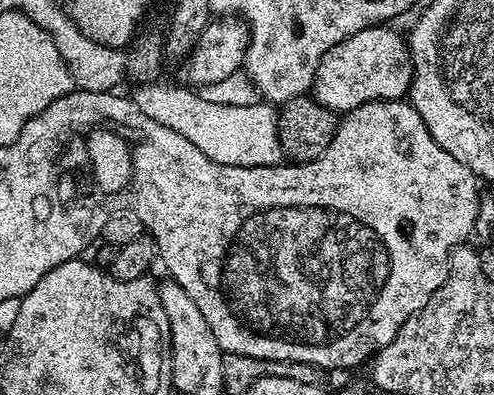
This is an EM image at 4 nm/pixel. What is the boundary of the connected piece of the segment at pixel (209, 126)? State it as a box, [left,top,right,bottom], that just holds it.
[130,82,284,167]

